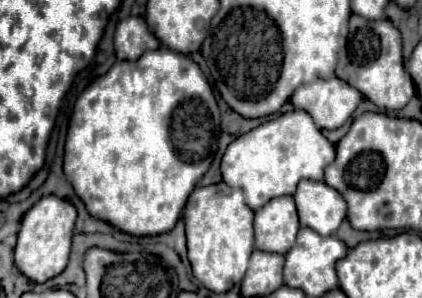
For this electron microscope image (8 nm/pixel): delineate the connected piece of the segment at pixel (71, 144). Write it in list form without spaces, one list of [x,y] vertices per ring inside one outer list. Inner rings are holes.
[[[160,47],[160,49],[156,49],[156,51],[146,51],[146,55],[142,55],[140,59],[136,59],[136,61],[118,61],[118,63],[114,63],[112,67],[110,67],[110,71],[106,73],[106,75],[99,76],[91,81],[84,89],[84,93],[78,97],[78,101],[76,101],[76,105],[74,105],[74,113],[72,113],[72,119],[70,119],[70,125],[68,125],[68,135],[66,135],[66,145],[64,145],[64,175],[66,175],[66,179],[70,179],[70,183],[72,183],[72,187],[74,187],[74,191],[76,191],[76,195],[84,201],[84,205],[86,205],[86,209],[88,209],[88,213],[94,217],[94,219],[100,219],[100,221],[106,221],[106,223],[110,223],[110,225],[114,225],[114,227],[118,227],[120,231],[124,231],[124,233],[130,233],[130,235],[138,235],[138,237],[144,237],[144,235],[160,235],[160,233],[168,233],[174,225],[176,225],[176,221],[178,221],[178,217],[180,217],[180,211],[182,211],[182,207],[184,207],[184,203],[186,203],[186,199],[188,199],[188,195],[192,193],[192,189],[194,189],[194,185],[196,185],[196,181],[206,173],[206,169],[208,169],[208,161],[202,161],[202,159],[210,159],[214,153],[216,153],[216,149],[218,149],[218,137],[220,137],[220,109],[218,109],[218,105],[216,105],[216,99],[214,99],[214,93],[212,93],[212,89],[210,89],[210,85],[208,85],[208,81],[206,81],[206,77],[204,77],[204,73],[200,71],[200,67],[188,57],[188,55],[178,55],[176,51],[170,51],[168,47]],[[170,121],[172,121],[172,141],[174,141],[174,145],[176,145],[176,151],[174,151],[174,147],[172,147],[172,141],[170,141]]]

